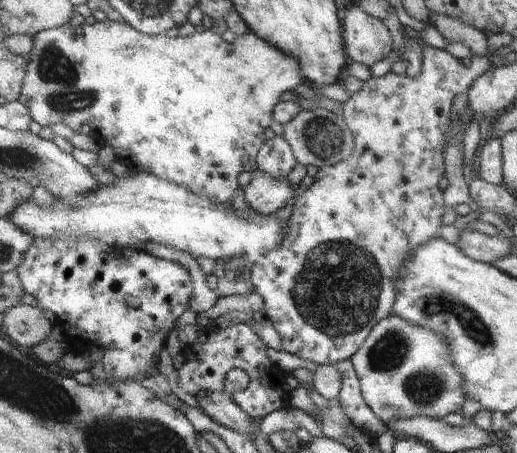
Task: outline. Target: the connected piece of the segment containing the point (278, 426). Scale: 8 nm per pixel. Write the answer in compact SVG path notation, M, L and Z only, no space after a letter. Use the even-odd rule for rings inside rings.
M292 406L272 411L270 415L262 418L257 427L266 435L278 430L294 431L297 427L301 427L309 430L313 437L325 437L312 417Z

